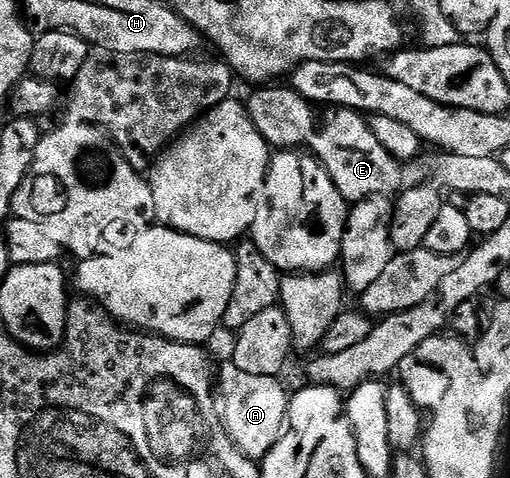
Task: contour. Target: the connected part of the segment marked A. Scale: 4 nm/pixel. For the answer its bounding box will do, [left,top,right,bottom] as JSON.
[218,365,290,461]

